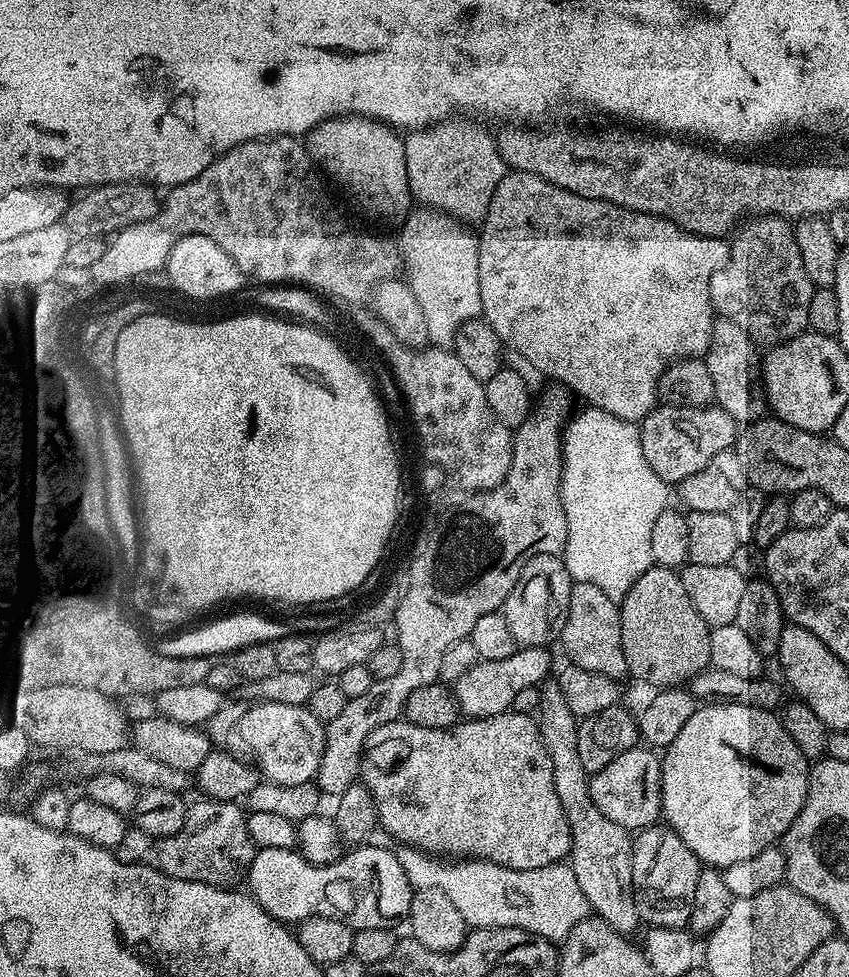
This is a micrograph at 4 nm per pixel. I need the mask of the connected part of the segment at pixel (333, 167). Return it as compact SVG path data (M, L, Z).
M333 116L331 120L324 120L318 127L307 133L306 147L308 155L322 169L323 175L333 176L356 199L356 204L362 211L369 212L380 220L398 219L399 221L409 215L414 197L408 189L404 142L397 129L381 124L379 120L371 120L368 116Z

